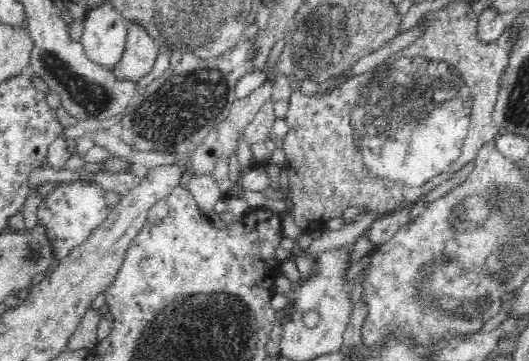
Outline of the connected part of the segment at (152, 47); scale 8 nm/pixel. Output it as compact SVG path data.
M139 22L128 24L126 44L114 68L119 78L127 78L137 82L152 69L159 55L159 45L145 26Z

